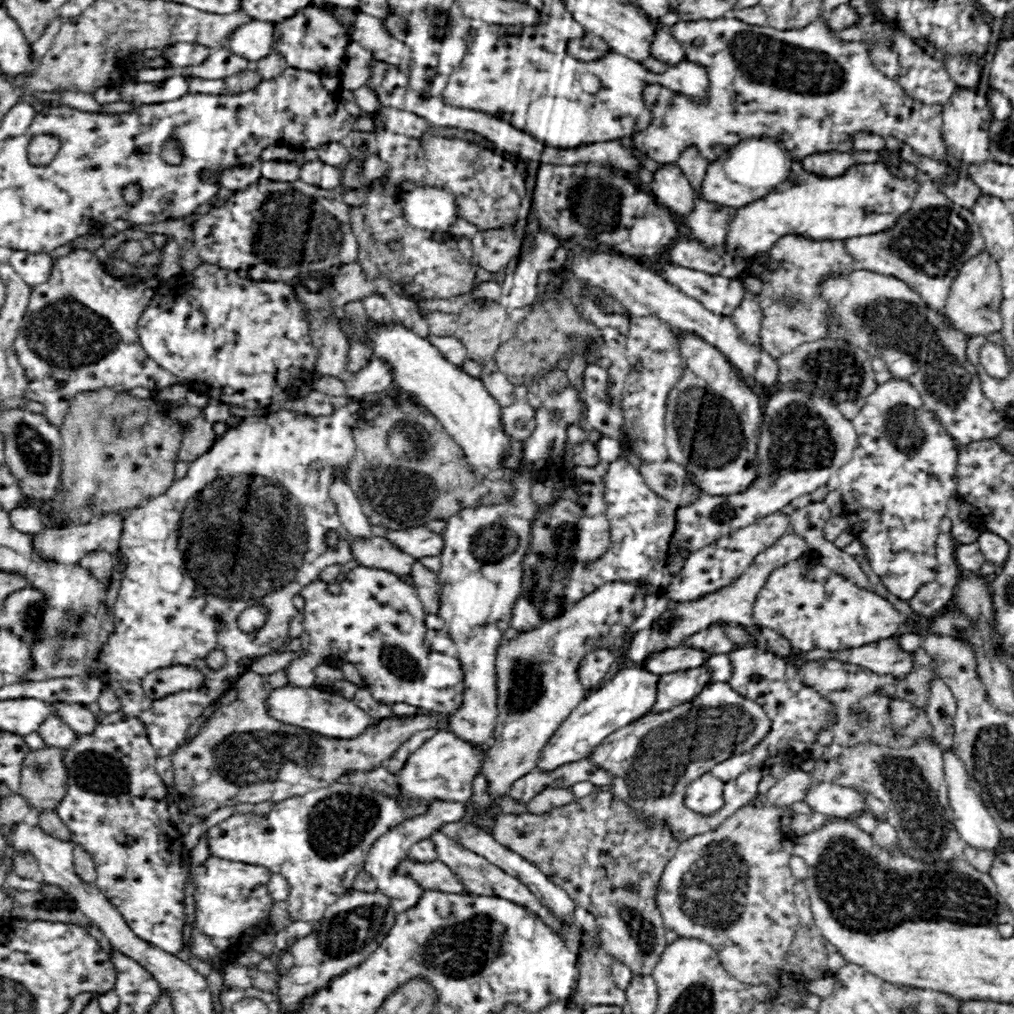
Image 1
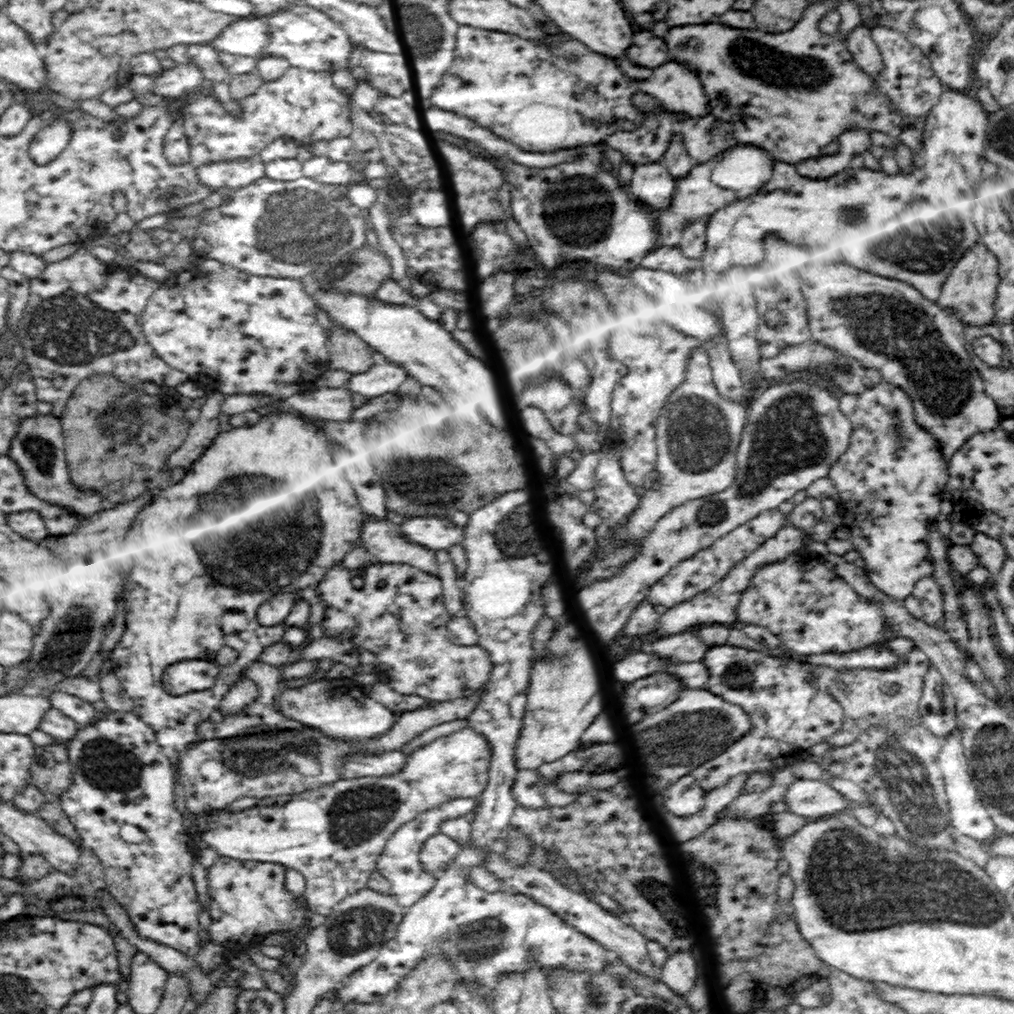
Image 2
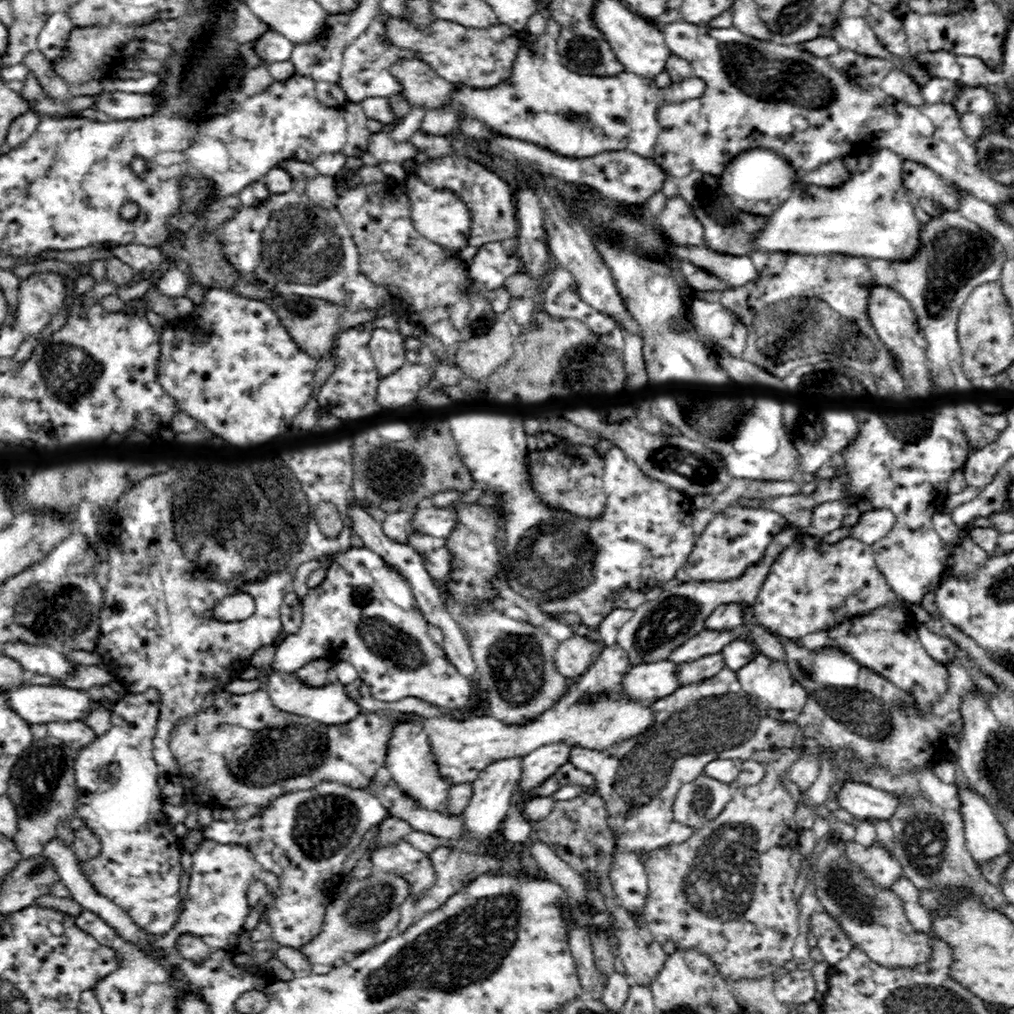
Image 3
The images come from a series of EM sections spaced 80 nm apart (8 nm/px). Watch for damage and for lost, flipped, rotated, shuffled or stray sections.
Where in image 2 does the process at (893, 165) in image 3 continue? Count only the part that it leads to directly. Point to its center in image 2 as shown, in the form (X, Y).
(790, 209)

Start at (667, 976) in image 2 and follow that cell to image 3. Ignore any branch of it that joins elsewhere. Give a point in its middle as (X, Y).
(638, 1012)

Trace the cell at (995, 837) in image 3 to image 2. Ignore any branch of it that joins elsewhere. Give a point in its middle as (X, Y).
(970, 819)

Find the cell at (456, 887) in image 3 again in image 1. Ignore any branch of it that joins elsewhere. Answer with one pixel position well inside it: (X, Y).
(479, 877)

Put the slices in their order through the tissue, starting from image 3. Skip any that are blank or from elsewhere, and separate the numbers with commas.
3, 1, 2

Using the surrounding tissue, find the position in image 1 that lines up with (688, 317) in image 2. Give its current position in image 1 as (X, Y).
(696, 317)

